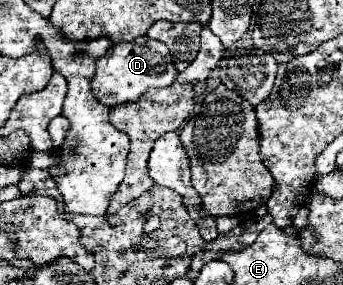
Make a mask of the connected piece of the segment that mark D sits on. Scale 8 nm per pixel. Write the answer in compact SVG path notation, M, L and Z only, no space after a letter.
M138 37L134 41L114 43L106 55L96 61L96 73L92 79L92 91L104 105L120 105L126 101L138 101L138 97L150 87L166 87L176 79L176 69L168 47L150 37Z

